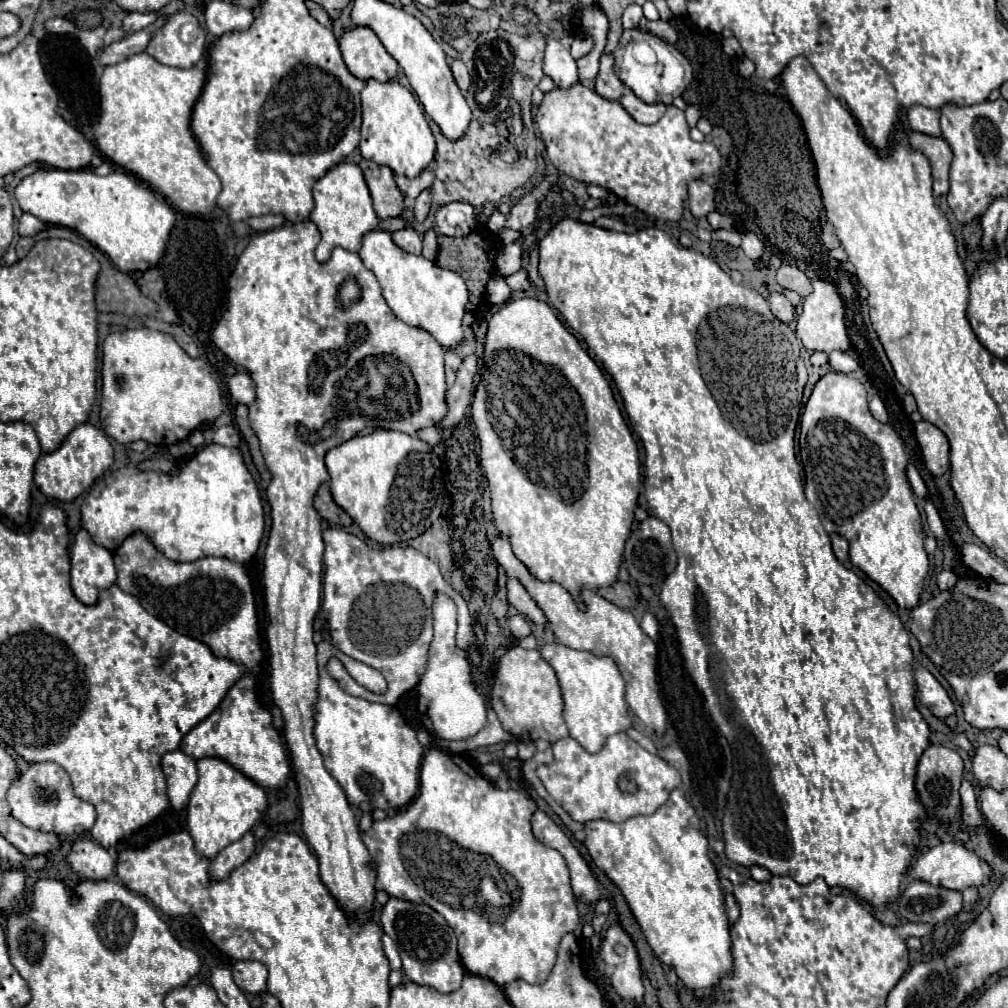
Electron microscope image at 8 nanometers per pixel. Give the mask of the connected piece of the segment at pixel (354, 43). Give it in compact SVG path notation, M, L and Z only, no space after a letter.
M370 27L344 29L338 43L348 71L358 79L388 81L396 77L398 63Z

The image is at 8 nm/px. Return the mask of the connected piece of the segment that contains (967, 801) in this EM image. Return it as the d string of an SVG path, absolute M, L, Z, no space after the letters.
M964 779L960 787L960 797L962 797L962 819L964 825L968 825L970 829L978 827L982 823L982 817L976 809L976 793L972 791L972 785Z

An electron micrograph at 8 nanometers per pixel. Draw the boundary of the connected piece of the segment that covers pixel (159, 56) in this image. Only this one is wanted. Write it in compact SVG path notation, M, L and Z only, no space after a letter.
M176 11L174 15L170 15L166 23L152 35L146 53L170 67L186 69L196 65L206 51L206 39L204 39L204 33L200 31L194 43L188 43L188 45L182 43L178 37L178 31L184 23L198 25L198 19L188 11Z

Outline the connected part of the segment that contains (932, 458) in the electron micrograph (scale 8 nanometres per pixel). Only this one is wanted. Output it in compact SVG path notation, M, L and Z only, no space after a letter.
M918 421L914 431L916 431L916 441L922 449L924 463L928 467L928 471L932 475L946 473L950 469L950 461L948 461L950 447L948 447L946 435L936 425L932 425L928 421Z

